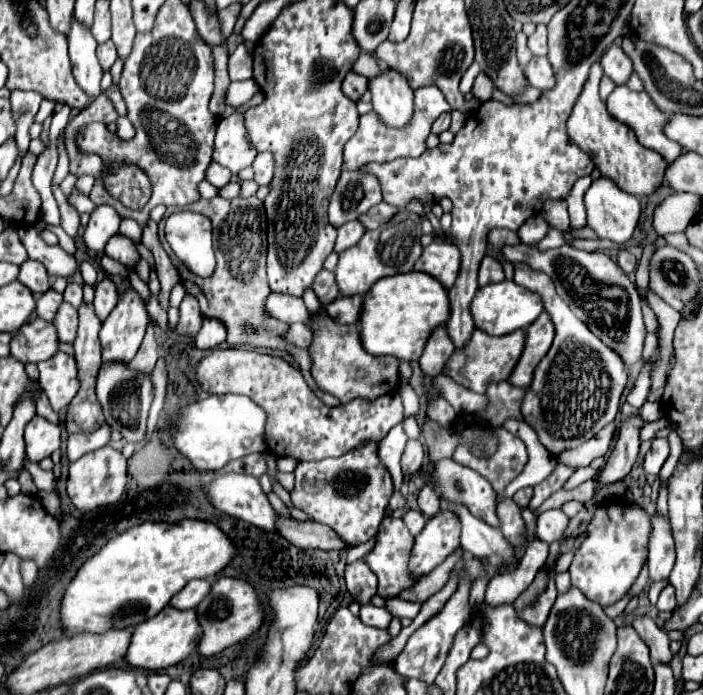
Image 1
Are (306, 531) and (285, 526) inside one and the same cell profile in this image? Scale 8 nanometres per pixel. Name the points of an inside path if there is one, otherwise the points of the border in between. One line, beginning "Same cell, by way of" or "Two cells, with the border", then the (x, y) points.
Same cell, by way of (296, 528)

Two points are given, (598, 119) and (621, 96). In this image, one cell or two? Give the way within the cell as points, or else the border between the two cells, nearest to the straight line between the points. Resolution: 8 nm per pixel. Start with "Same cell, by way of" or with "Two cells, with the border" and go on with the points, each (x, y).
Two cells, with the border (605, 100), (608, 113), (614, 119), (626, 124), (626, 127), (632, 128), (634, 135), (636, 135), (643, 146), (659, 152), (668, 163)

